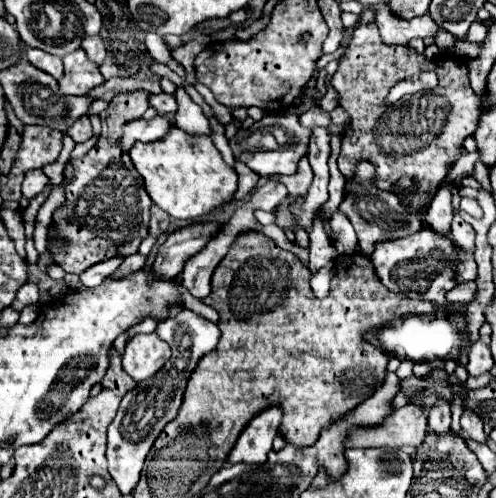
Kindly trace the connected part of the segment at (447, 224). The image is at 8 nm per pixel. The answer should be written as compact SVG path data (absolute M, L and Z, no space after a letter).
M443 186L425 212L425 222L437 236L445 236L451 232L453 206L451 206L451 190L449 188L451 186Z

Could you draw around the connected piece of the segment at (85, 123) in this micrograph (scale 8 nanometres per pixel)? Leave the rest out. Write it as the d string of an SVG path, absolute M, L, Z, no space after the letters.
M87 116L79 118L71 128L67 128L67 134L79 144L79 142L87 142L91 136L93 136L93 130L91 130L91 122Z

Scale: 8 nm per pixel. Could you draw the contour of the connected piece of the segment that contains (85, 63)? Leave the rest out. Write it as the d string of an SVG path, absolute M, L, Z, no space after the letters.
M81 48L63 56L63 64L65 64L65 74L59 80L59 90L65 96L89 94L89 90L93 90L95 86L101 86L105 82L103 74L99 72L99 66L95 62L91 62L87 58L85 50L81 50Z

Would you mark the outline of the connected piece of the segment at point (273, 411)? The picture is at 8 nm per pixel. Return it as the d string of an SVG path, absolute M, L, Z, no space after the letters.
M271 406L261 414L257 414L237 438L237 444L229 454L229 462L243 462L243 464L265 462L269 450L273 448L273 438L277 436L281 416L283 414L279 406Z

